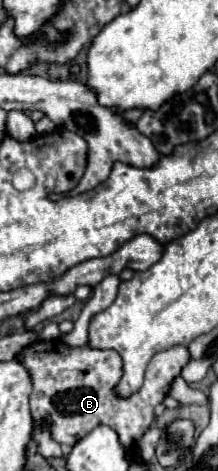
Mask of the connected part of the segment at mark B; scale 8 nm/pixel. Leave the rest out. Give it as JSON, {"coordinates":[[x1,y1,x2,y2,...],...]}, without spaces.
{"coordinates":[[58,339,34,341,16,355,16,361,28,369,34,383,34,391,30,395,34,427,46,425,54,441,76,445,96,425,108,425,120,435,122,445,132,447,150,429,154,421,154,407,164,401,170,383,188,363,188,349,184,345,176,345,156,353,146,369,144,385,130,397,120,397,108,389,108,385,116,385,122,377,122,359,112,349,92,349,90,345,70,347]]}

